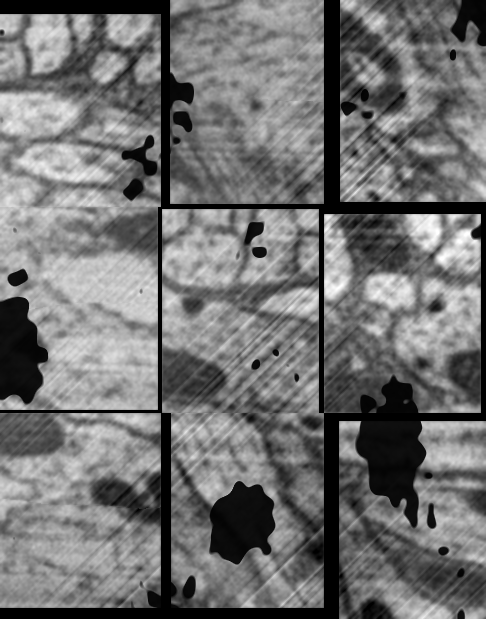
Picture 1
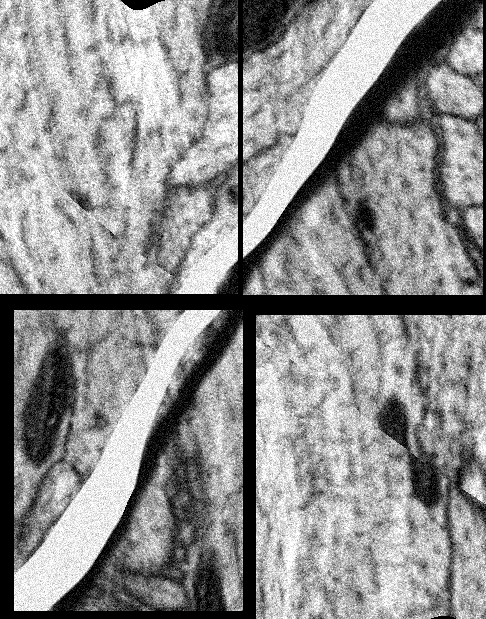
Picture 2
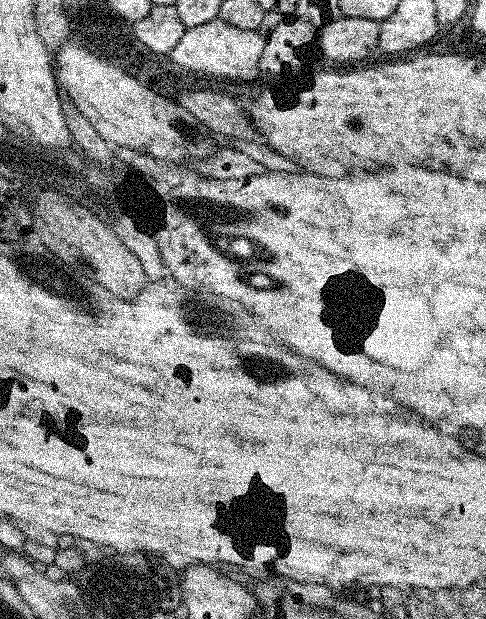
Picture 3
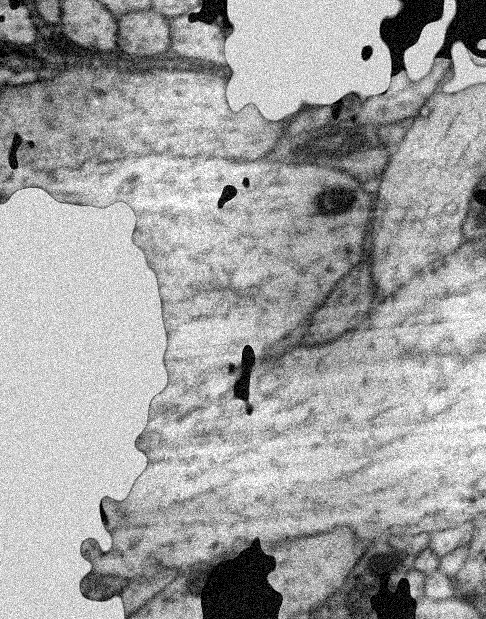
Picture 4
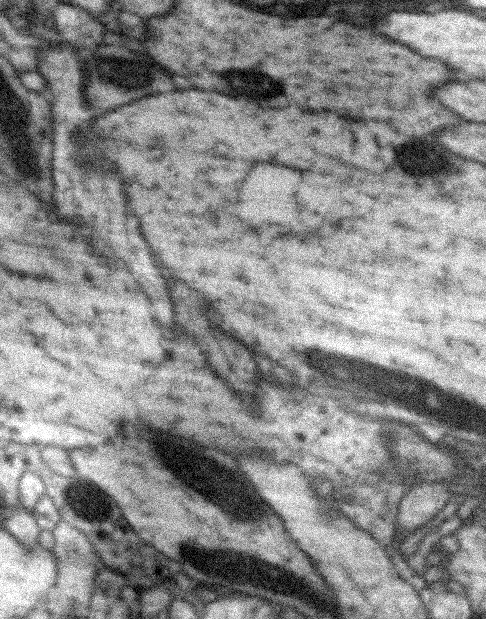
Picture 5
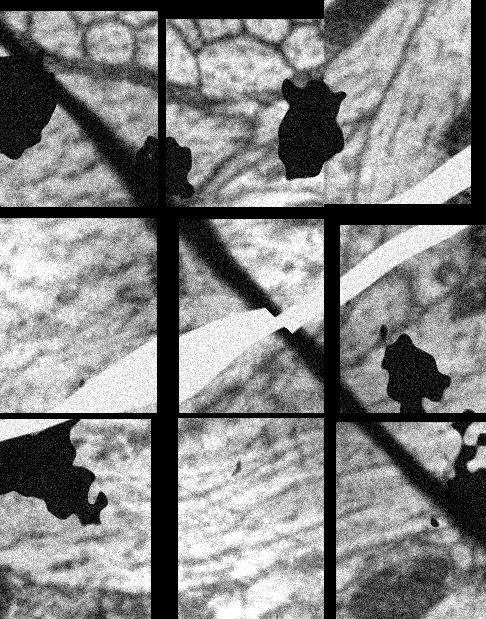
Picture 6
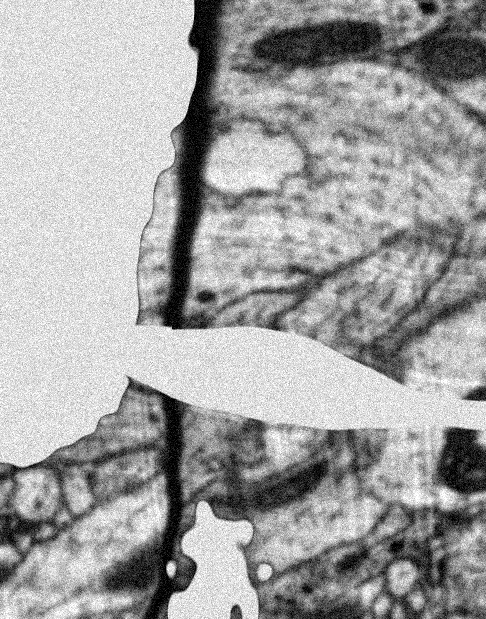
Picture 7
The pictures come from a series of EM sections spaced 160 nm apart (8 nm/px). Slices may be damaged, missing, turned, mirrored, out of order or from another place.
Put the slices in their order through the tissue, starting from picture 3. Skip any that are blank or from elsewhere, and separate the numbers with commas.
3, 6, 4, 2, 5, 7, 1

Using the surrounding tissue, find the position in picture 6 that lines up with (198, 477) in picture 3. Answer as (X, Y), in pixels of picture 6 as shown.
(319, 475)

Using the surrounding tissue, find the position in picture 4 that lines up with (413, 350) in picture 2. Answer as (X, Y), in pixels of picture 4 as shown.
(141, 161)

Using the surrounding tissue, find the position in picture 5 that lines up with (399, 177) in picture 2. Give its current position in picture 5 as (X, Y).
(239, 42)

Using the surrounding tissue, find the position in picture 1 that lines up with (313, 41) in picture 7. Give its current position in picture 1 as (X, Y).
(199, 373)

